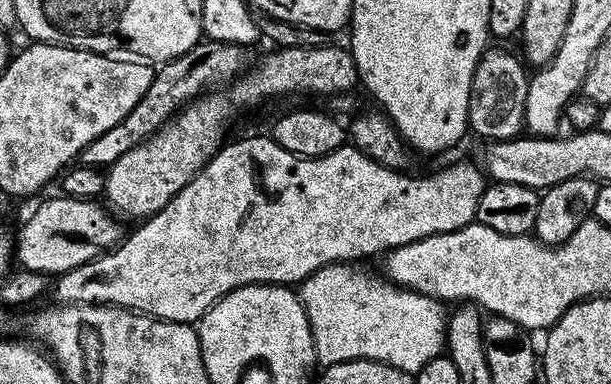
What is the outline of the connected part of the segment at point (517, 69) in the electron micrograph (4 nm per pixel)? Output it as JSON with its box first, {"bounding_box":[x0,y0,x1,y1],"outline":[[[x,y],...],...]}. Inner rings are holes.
{"bounding_box":[468,49,531,142],"outline":[[[486,49],[473,73],[468,129],[472,133],[474,130],[481,140],[505,142],[508,138],[522,137],[531,74],[518,55],[517,59],[509,50],[493,49]]]}

